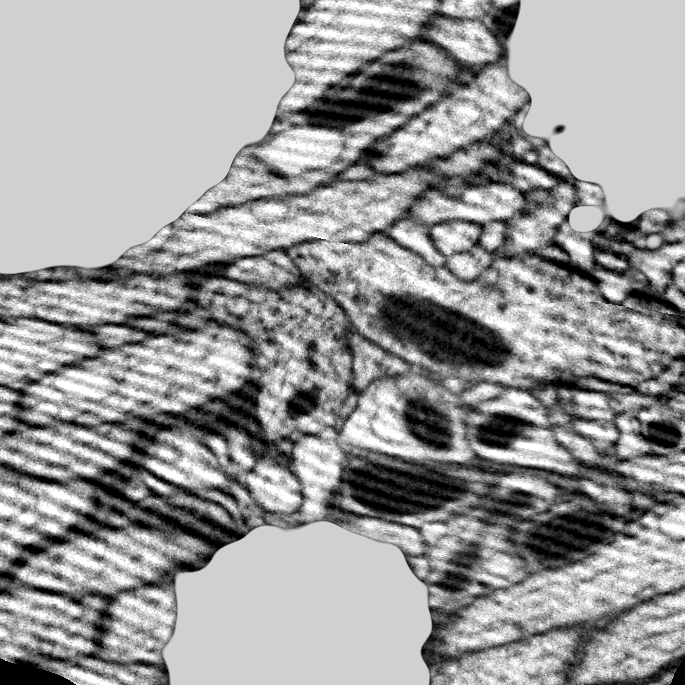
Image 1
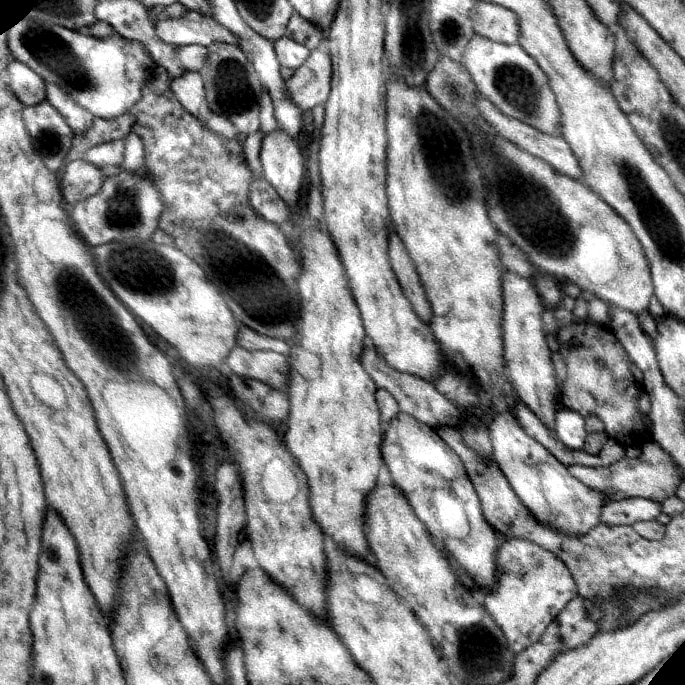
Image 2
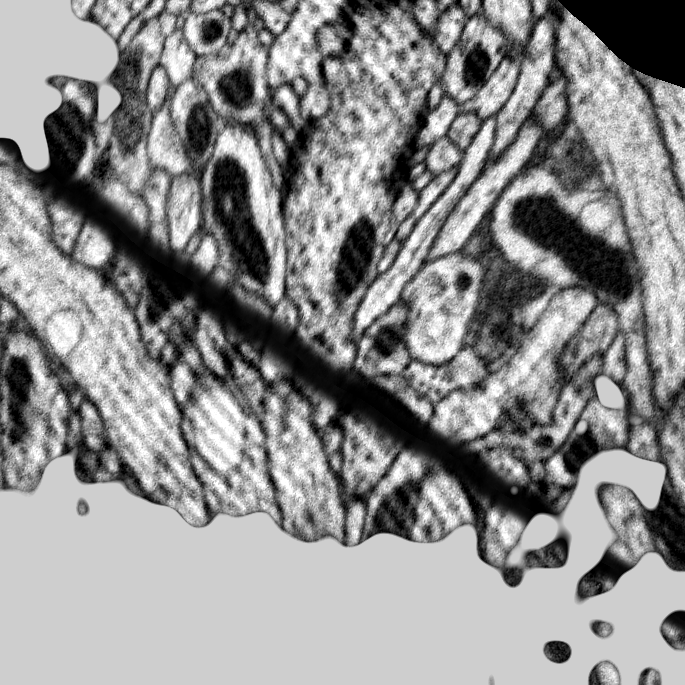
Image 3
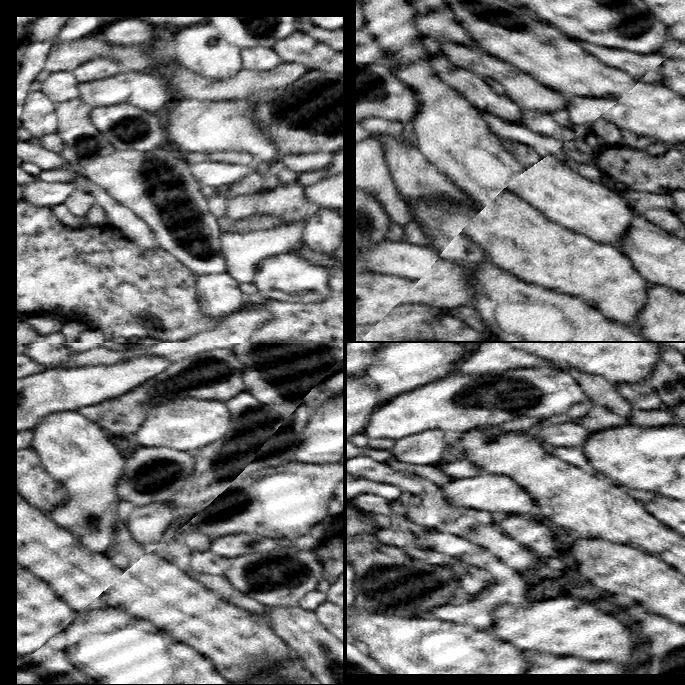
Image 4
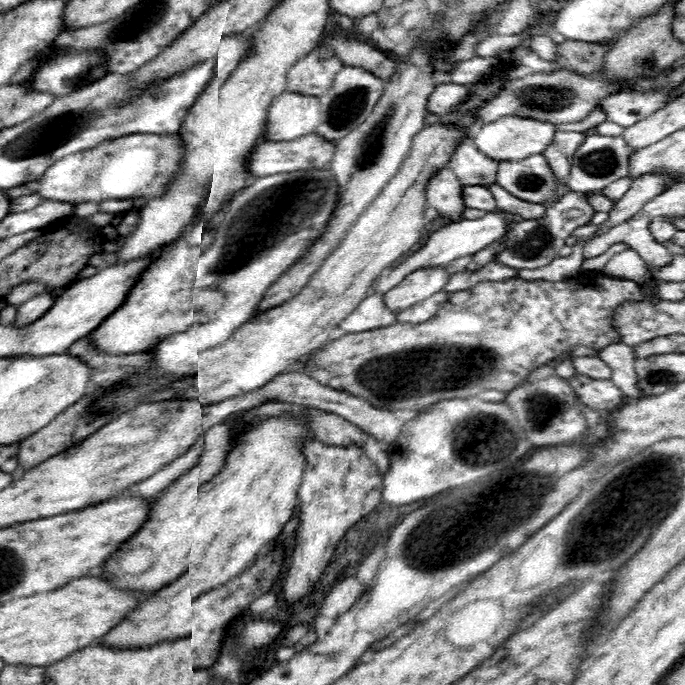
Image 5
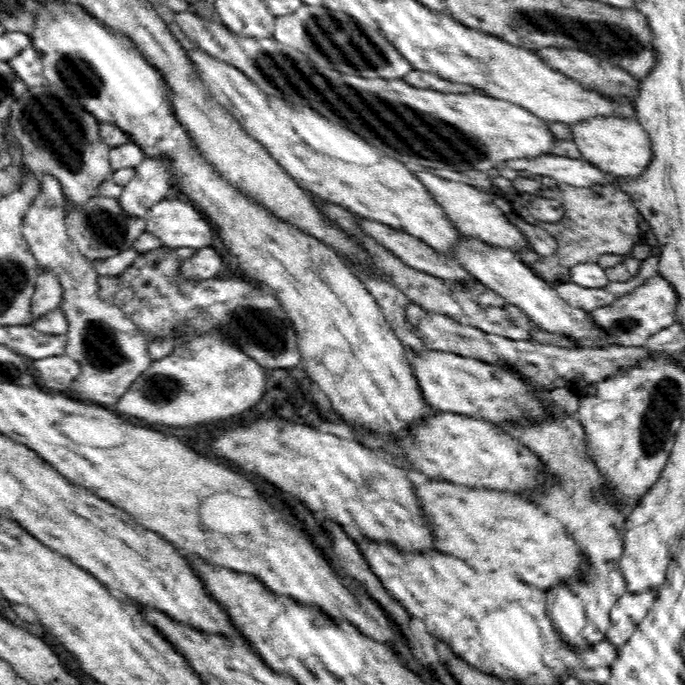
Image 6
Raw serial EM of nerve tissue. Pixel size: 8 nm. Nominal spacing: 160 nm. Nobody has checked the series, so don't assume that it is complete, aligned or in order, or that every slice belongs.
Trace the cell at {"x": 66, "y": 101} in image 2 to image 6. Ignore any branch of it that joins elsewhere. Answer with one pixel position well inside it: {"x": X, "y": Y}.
{"x": 24, "y": 340}

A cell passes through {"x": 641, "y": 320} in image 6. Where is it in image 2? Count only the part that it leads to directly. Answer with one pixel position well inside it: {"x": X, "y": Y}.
{"x": 653, "y": 477}

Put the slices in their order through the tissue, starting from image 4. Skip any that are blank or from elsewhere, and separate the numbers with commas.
4, 3, 1, 5, 2, 6

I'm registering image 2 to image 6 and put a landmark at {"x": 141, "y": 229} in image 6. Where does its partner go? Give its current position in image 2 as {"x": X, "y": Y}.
{"x": 249, "y": 125}

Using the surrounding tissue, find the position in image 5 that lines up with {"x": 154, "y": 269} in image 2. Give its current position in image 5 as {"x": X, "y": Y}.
{"x": 474, "y": 422}

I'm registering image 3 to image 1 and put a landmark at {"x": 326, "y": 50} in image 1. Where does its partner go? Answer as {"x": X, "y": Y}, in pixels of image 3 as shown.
{"x": 118, "y": 373}

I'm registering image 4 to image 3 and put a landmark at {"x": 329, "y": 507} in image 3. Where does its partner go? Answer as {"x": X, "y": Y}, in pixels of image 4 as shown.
{"x": 509, "y": 330}

